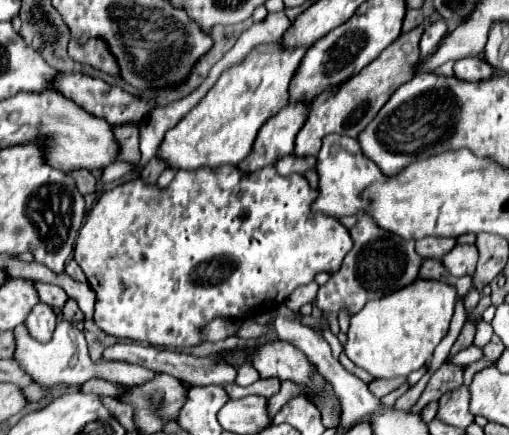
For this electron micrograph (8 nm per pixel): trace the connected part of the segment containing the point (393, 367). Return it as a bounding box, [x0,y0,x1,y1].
[344,277,458,379]

